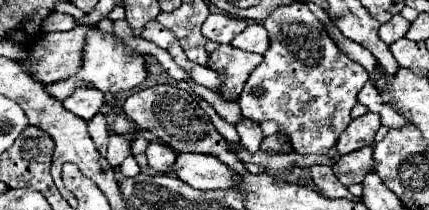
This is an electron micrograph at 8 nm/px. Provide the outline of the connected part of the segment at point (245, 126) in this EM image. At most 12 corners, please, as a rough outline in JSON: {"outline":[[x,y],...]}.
{"outline":[[241,118],[235,124],[241,144],[263,140],[259,124]]}

